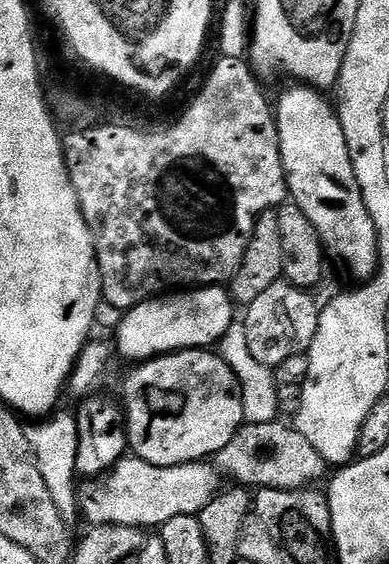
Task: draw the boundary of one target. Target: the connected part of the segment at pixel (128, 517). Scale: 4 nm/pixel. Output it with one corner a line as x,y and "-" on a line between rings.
133,455
123,456
109,473
85,482
77,490
78,507
91,526
123,525
154,531
176,515
195,516
220,491
220,474
213,464
195,463
176,467
156,467

